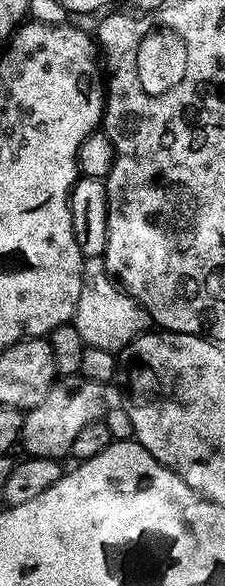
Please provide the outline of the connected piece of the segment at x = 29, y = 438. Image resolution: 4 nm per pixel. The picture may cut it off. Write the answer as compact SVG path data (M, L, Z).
M80 375L58 380L43 399L43 403L25 413L20 448L25 448L24 452L30 457L68 458L71 442L75 440L77 432L87 427L87 423L104 418L107 412L105 392L99 383Z

